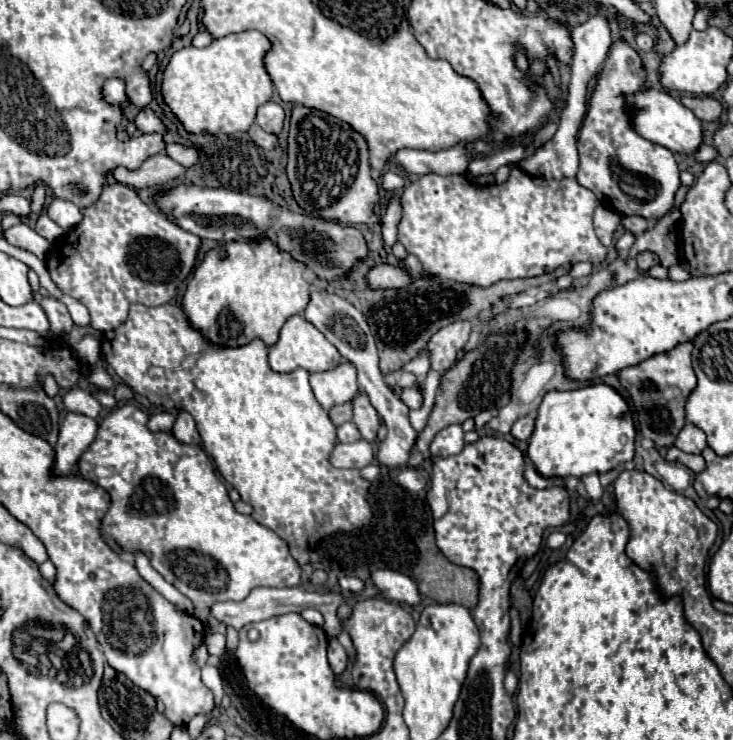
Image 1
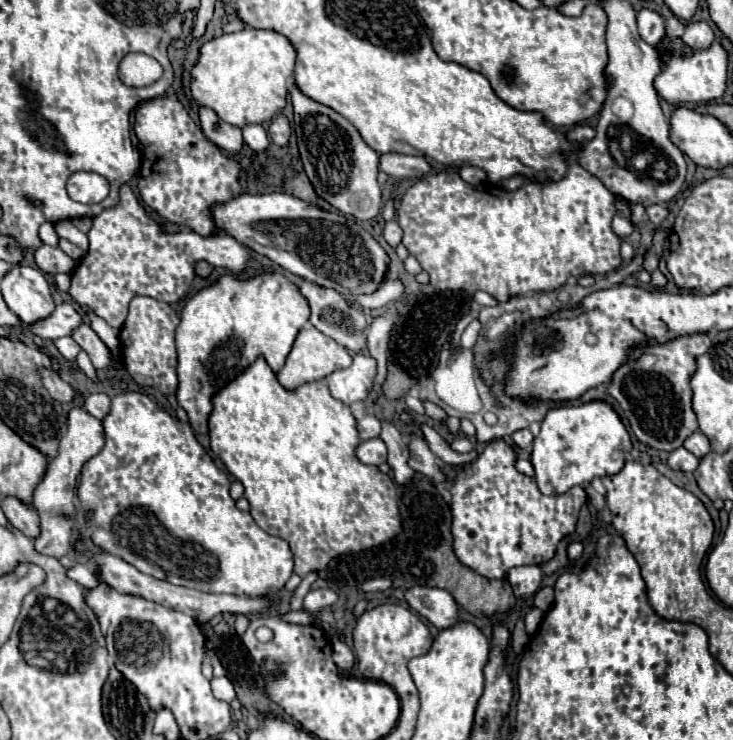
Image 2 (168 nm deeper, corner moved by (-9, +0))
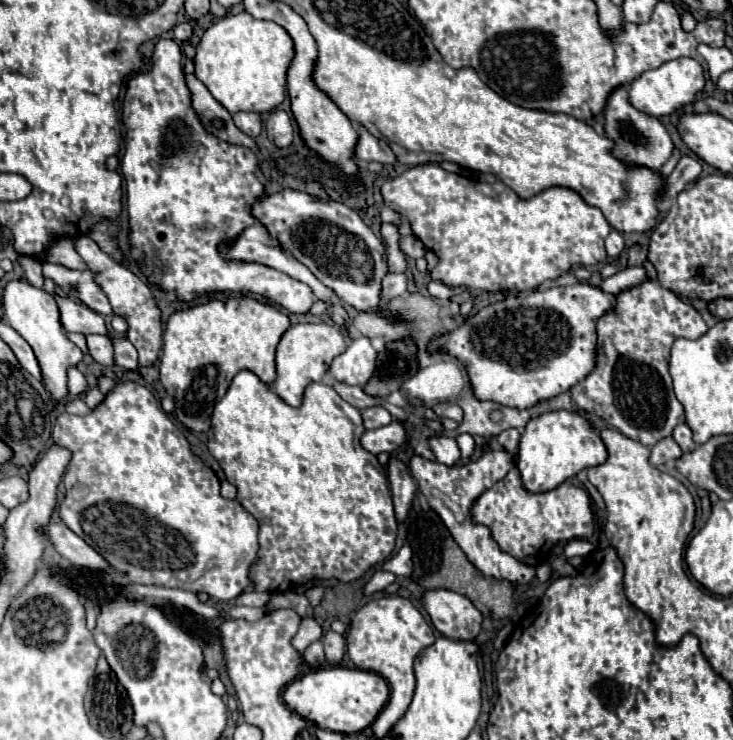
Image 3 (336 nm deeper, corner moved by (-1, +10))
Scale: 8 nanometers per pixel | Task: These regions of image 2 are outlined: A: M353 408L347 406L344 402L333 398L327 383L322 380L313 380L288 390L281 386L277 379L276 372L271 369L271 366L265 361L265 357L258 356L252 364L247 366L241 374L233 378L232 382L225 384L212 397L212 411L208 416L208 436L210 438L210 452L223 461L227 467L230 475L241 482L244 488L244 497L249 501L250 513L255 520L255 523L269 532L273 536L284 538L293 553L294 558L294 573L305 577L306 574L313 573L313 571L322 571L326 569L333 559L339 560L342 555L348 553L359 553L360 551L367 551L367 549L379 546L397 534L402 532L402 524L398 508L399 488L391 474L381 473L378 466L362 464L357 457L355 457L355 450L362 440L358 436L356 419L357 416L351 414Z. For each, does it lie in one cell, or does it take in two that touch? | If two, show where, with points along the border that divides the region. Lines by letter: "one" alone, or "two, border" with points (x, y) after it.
A: one

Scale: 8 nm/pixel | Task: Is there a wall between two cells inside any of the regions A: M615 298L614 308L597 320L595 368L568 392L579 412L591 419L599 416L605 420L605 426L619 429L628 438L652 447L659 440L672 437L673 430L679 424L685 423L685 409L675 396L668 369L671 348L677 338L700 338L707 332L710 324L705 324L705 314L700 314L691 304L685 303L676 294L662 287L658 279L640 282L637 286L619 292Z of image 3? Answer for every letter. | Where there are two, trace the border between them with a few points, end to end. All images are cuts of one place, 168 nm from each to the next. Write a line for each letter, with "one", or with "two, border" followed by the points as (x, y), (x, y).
A: one

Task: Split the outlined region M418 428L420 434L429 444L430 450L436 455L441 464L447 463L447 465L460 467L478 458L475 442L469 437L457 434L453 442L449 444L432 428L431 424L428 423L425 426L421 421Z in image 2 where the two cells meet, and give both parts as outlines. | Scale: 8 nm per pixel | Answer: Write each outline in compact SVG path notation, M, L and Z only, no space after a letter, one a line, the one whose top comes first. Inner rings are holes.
M422 421L418 425L420 434L425 438L425 441L429 444L430 450L436 455L437 460L447 465L453 465L454 467L460 467L464 464L475 461L478 458L477 450L474 448L470 452L460 454L454 451L450 444L444 440L428 423L427 426L422 424Z
M457 434L453 442L450 443L450 447L454 451L463 454L472 451L475 448L475 442L465 435Z

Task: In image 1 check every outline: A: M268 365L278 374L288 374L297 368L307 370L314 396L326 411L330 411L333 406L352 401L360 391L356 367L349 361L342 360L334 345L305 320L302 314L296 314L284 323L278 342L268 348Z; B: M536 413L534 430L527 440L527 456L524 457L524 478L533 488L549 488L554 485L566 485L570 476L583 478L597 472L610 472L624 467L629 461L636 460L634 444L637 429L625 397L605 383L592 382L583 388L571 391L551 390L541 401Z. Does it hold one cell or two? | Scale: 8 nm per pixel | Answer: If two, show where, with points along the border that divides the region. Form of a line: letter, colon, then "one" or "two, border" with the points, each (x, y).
A: two, border (342, 360), (330, 369), (309, 374)
B: two, border (527, 455), (532, 465), (541, 475), (545, 477), (560, 477), (567, 480)

